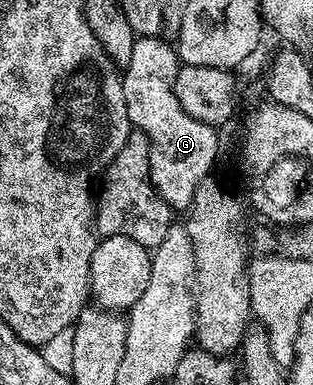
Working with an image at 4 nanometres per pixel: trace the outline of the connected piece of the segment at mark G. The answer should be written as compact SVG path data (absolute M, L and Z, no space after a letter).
M138 37L134 50L131 51L131 60L123 67L123 100L127 104L127 116L130 127L141 130L149 138L152 150L151 165L153 167L153 187L167 200L167 204L173 207L174 211L181 212L192 207L193 198L201 189L205 178L209 174L209 169L213 166L213 161L217 158L217 134L214 127L203 124L195 120L195 116L187 116L183 112L179 100L175 100L175 76L179 59L177 51L172 45L161 42L160 37L142 38Z

